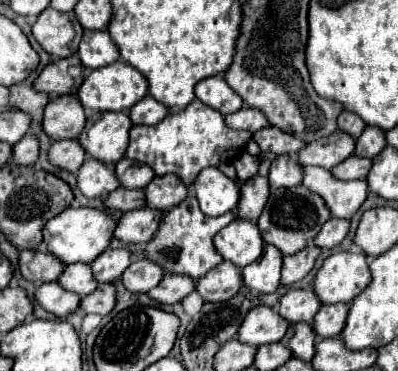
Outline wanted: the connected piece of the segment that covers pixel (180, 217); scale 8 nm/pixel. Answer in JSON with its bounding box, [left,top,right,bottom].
[144,195,234,279]

